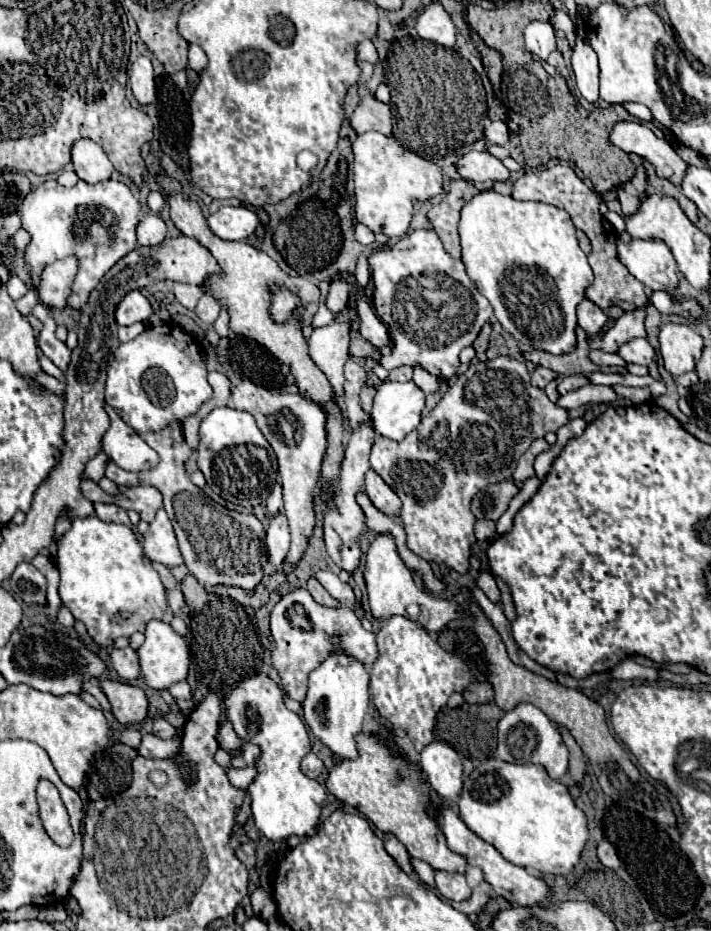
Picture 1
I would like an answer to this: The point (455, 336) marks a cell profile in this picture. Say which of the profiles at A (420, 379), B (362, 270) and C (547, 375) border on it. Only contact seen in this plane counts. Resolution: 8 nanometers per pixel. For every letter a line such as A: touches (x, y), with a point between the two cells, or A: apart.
A: touches (426, 370)
B: touches (368, 264)
C: apart

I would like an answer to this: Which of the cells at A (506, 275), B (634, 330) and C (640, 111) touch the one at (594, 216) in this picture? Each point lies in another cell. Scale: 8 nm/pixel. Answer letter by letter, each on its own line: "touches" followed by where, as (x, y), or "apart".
A: touches (548, 203)
B: touches (636, 308)
C: apart

